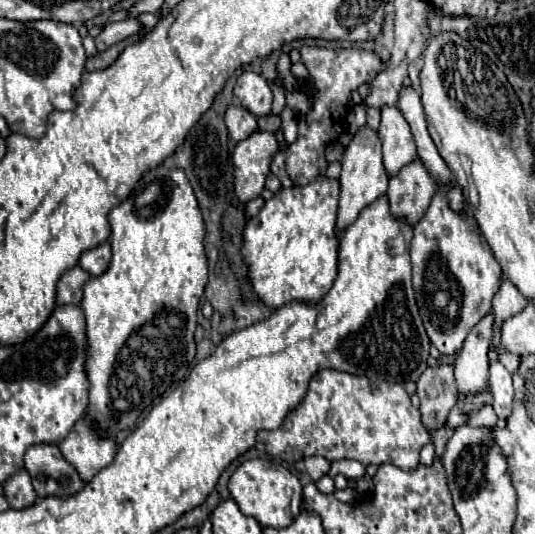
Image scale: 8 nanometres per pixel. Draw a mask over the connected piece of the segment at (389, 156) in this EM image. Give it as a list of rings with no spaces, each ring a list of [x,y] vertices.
[[[397,107],[381,109],[381,127],[377,133],[383,145],[383,165],[389,177],[393,177],[393,173],[397,173],[401,165],[409,165],[409,161],[417,159],[417,149],[409,123]]]

